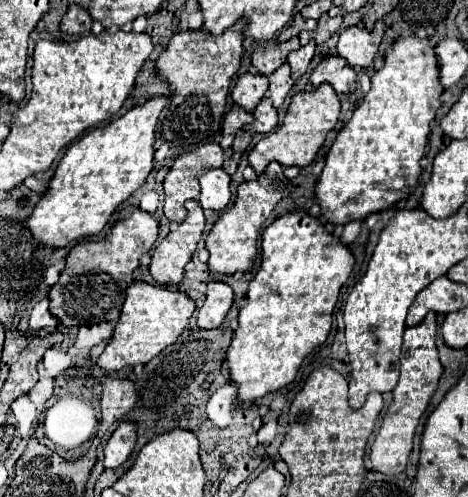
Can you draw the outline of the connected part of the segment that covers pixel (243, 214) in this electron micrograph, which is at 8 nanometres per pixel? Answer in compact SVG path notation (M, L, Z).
M271 162L263 176L255 182L243 182L239 186L237 200L231 210L225 210L221 218L215 222L213 230L207 234L207 250L209 250L209 270L221 272L221 274L235 274L235 272L249 272L257 258L257 238L259 230L263 228L263 222L269 218L275 204L287 196L287 180L283 174L281 164Z

